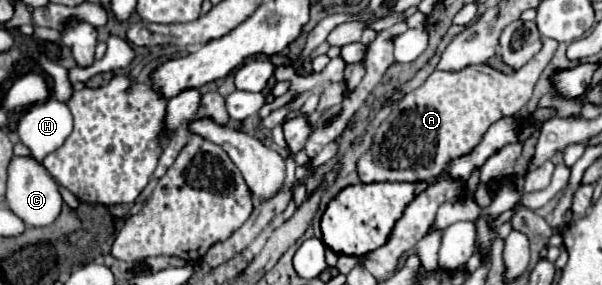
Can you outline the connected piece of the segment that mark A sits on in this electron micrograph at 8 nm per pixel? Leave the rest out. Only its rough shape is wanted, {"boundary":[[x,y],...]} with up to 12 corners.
{"boundary":[[557,51],[519,71],[433,71],[377,129],[363,183],[433,181],[519,113]]}

